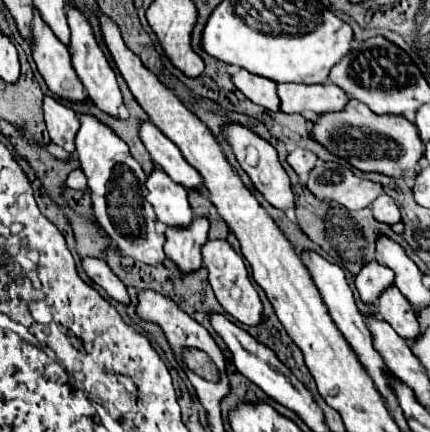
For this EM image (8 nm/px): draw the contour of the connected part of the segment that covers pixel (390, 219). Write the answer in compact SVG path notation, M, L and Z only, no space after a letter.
M381 194L381 198L377 198L373 202L373 216L375 216L375 220L385 222L385 224L401 222L399 208L395 206L395 202L391 202L391 198L387 198L387 194Z

